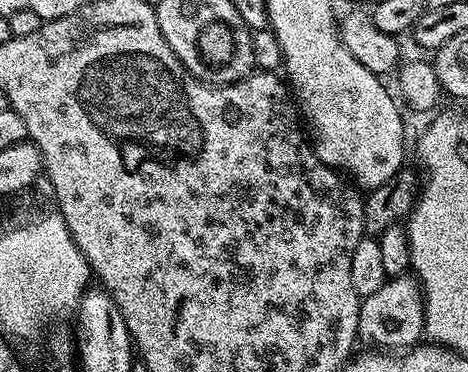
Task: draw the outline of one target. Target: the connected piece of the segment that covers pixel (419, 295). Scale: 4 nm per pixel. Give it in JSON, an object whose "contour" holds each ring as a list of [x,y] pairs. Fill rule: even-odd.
{"contour":[[[403,273],[399,277],[388,277],[386,282],[373,295],[362,299],[359,304],[359,338],[367,341],[371,348],[378,348],[383,352],[406,352],[424,337],[423,321],[423,289],[419,287],[418,278],[410,273]]]}

